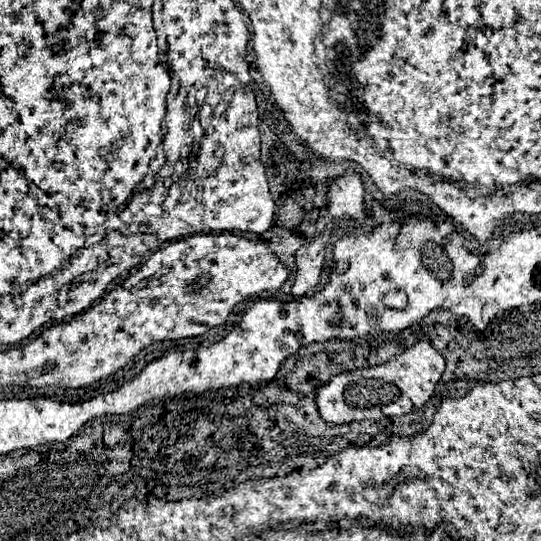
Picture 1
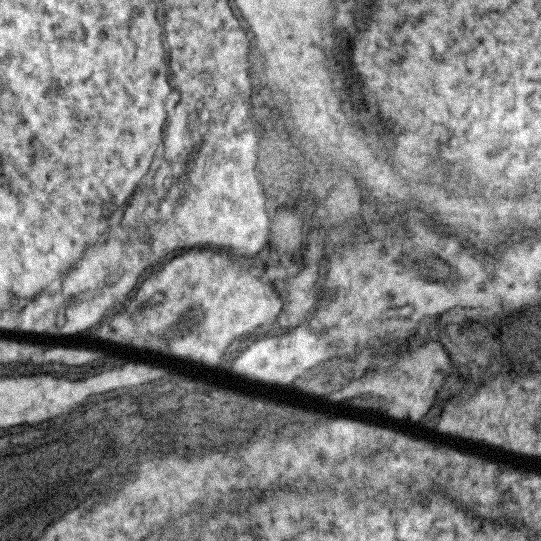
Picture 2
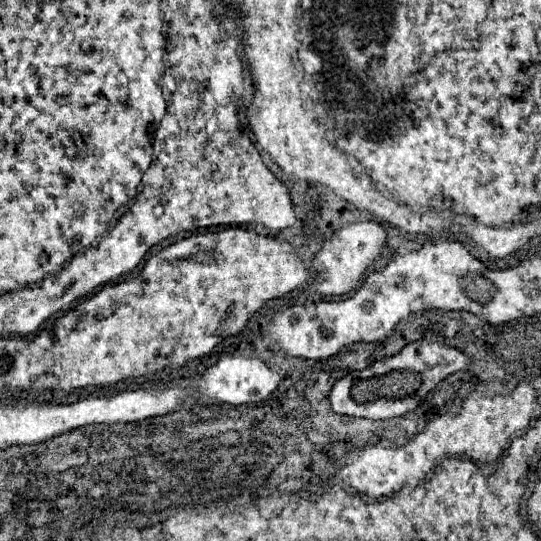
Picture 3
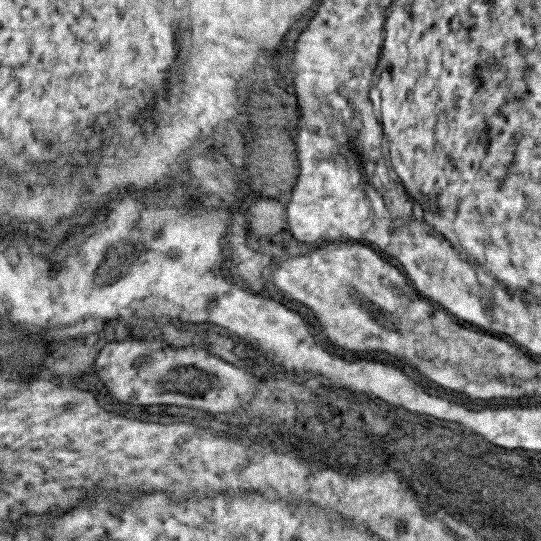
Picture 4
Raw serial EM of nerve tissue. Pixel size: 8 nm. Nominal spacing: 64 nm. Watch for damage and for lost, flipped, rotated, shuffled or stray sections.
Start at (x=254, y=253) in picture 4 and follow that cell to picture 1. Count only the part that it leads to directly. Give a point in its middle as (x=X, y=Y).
(x=309, y=271)

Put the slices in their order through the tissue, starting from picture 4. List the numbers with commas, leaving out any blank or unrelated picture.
4, 2, 1, 3

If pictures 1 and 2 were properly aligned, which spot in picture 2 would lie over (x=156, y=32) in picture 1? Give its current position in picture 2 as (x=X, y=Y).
(x=159, y=41)

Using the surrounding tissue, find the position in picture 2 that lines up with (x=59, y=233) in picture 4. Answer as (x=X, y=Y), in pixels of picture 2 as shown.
(x=478, y=228)

